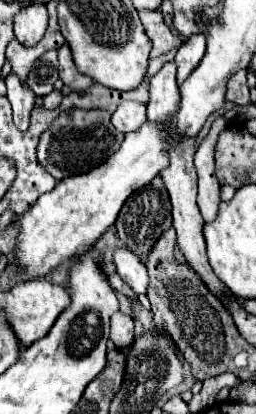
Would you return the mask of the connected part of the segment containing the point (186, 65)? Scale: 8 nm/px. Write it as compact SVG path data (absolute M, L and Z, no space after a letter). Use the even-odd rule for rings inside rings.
M204 34L190 36L184 42L184 46L176 52L174 62L178 66L178 86L184 84L184 80L194 72L194 68L204 58L204 52L206 52L206 36Z

